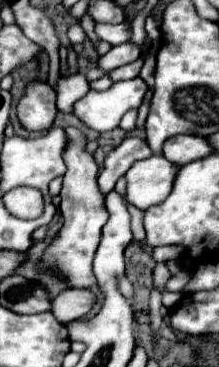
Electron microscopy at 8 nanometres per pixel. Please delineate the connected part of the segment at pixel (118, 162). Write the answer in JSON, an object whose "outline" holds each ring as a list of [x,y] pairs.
{"outline":[[[127,137],[119,147],[115,147],[109,157],[105,159],[105,169],[101,171],[99,175],[99,191],[103,195],[107,195],[109,191],[113,191],[117,179],[121,175],[127,173],[127,169],[139,161],[139,159],[145,159],[145,157],[151,157],[151,151],[149,151],[149,145],[139,139],[139,137]]]}

